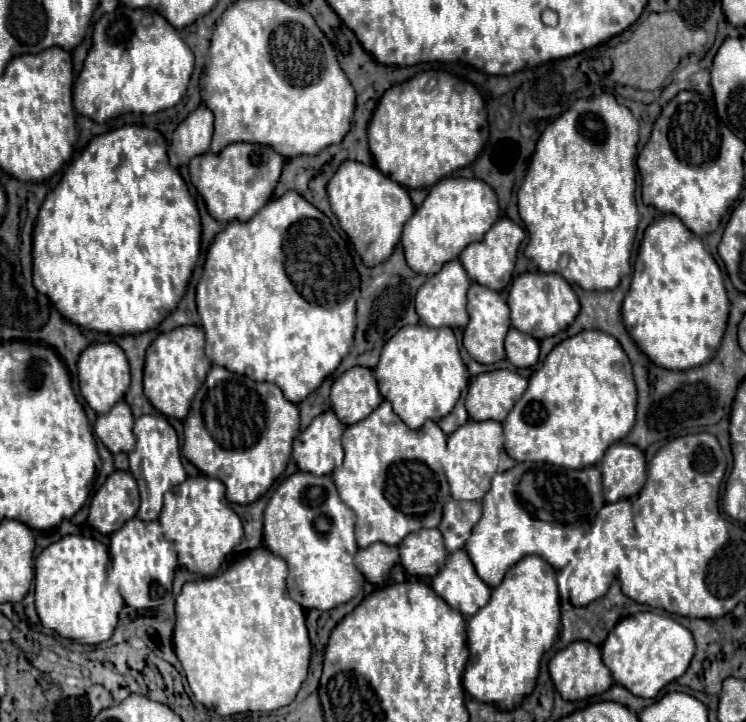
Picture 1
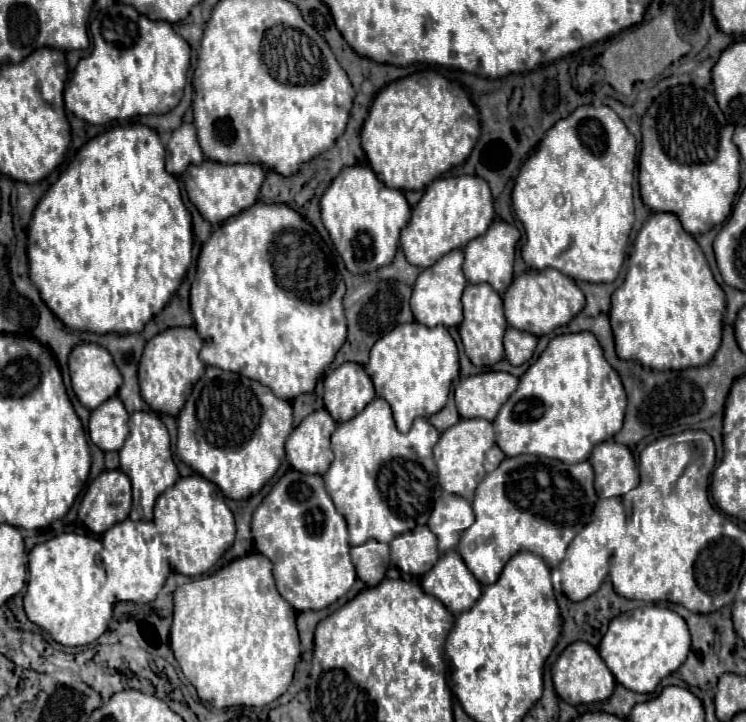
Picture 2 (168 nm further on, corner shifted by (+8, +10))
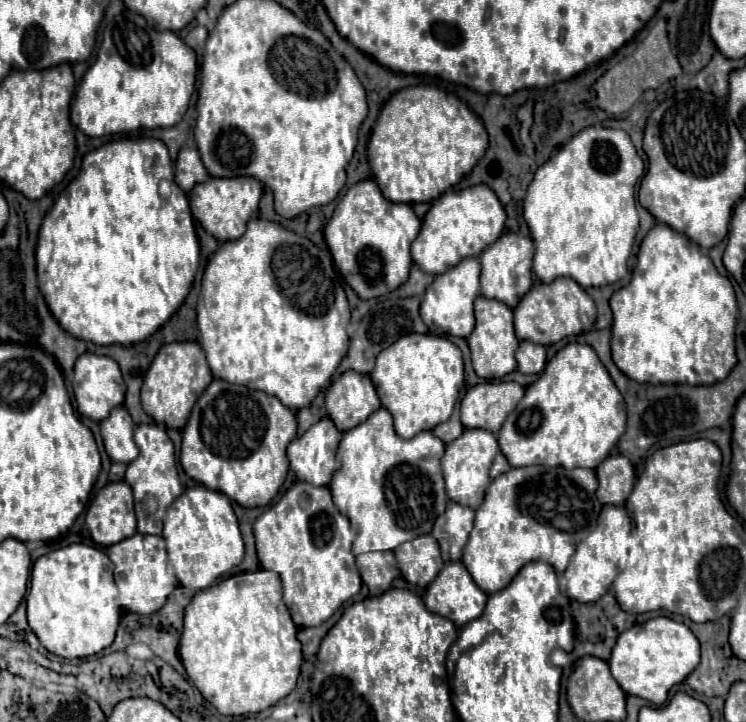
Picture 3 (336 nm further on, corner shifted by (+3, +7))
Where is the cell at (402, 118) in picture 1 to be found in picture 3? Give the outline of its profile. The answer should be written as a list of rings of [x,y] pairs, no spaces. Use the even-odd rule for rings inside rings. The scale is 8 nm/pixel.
[[[416,85],[396,91],[382,107],[376,125],[368,141],[368,161],[378,187],[384,197],[394,203],[428,203],[442,195],[448,187],[456,185],[476,161],[482,157],[488,145],[488,133],[480,117],[454,93],[446,93],[436,85]]]

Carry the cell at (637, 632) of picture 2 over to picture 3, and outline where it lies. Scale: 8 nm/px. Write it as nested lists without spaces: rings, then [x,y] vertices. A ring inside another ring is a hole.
[[[652,617],[640,625],[626,629],[610,655],[610,671],[618,685],[628,693],[662,705],[672,685],[684,681],[700,661],[700,645],[694,633],[672,617]]]

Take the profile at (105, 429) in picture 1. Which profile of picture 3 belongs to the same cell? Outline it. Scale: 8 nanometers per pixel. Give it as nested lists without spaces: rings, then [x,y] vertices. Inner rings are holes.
[[[124,407],[110,411],[110,415],[100,423],[100,435],[112,461],[130,463],[134,457],[138,457],[138,447],[134,441],[134,421]]]

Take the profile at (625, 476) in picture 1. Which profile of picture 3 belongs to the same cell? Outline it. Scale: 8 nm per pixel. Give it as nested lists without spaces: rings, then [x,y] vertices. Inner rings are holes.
[[[610,453],[598,467],[598,491],[596,497],[602,503],[624,505],[634,487],[634,465],[620,453]]]

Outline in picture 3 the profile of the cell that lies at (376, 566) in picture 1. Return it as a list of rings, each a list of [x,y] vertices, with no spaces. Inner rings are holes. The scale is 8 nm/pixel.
[[[370,551],[356,557],[358,571],[362,581],[368,585],[370,595],[382,595],[390,589],[392,579],[398,575],[396,571],[396,557],[392,551]]]

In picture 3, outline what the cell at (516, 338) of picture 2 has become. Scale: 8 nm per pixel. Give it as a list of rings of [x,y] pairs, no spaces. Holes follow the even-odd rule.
[[[520,341],[520,347],[516,349],[516,361],[520,373],[540,373],[546,363],[546,347],[532,341]]]

